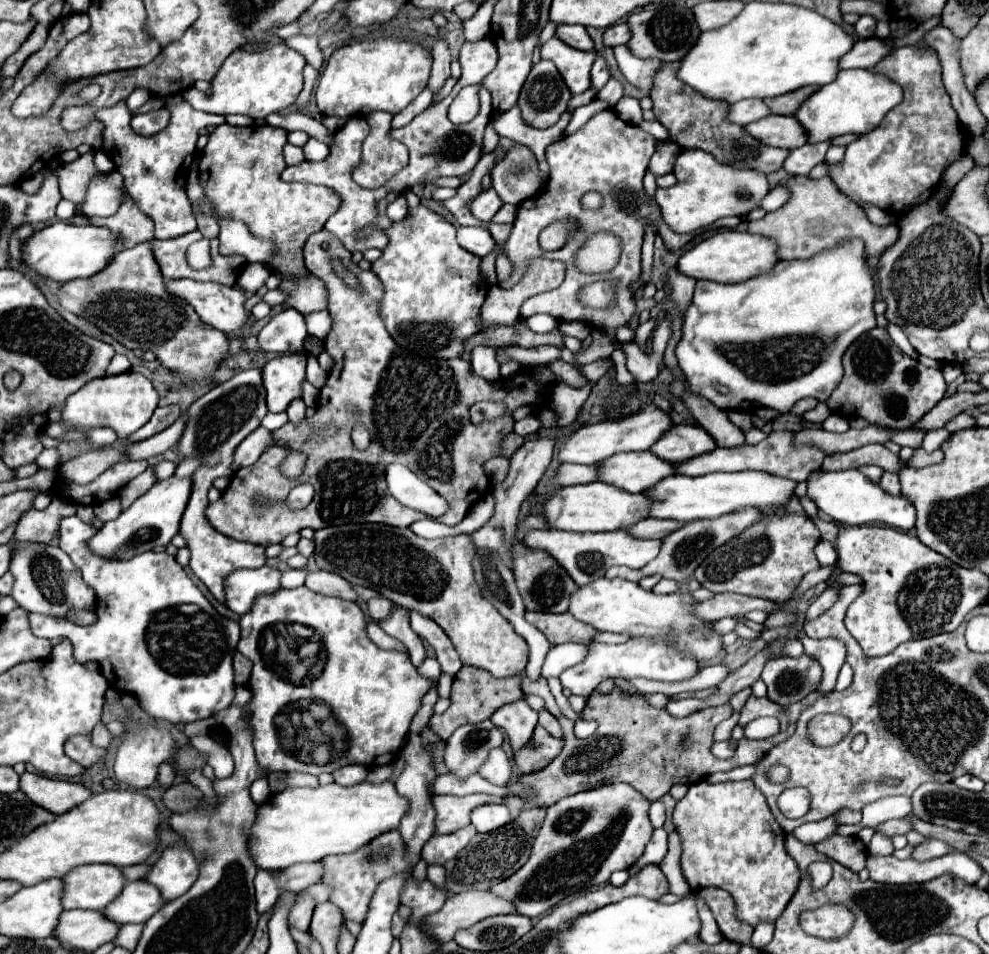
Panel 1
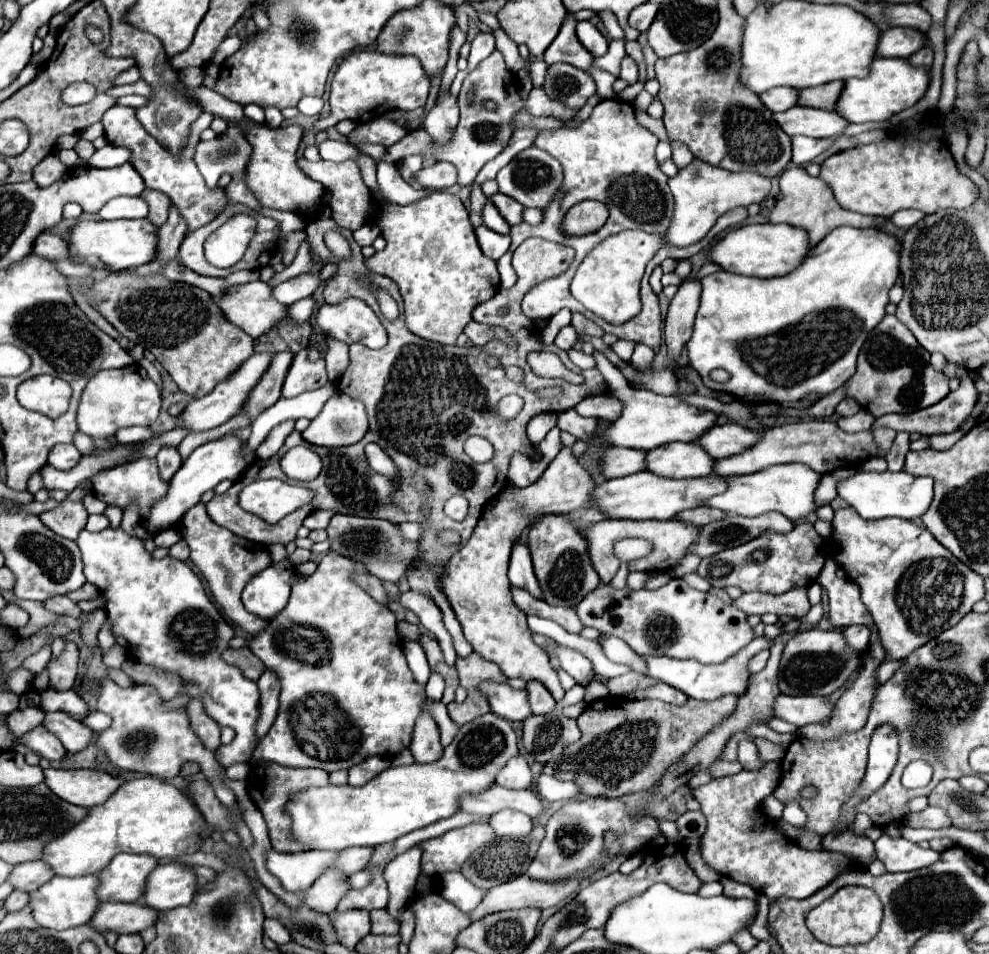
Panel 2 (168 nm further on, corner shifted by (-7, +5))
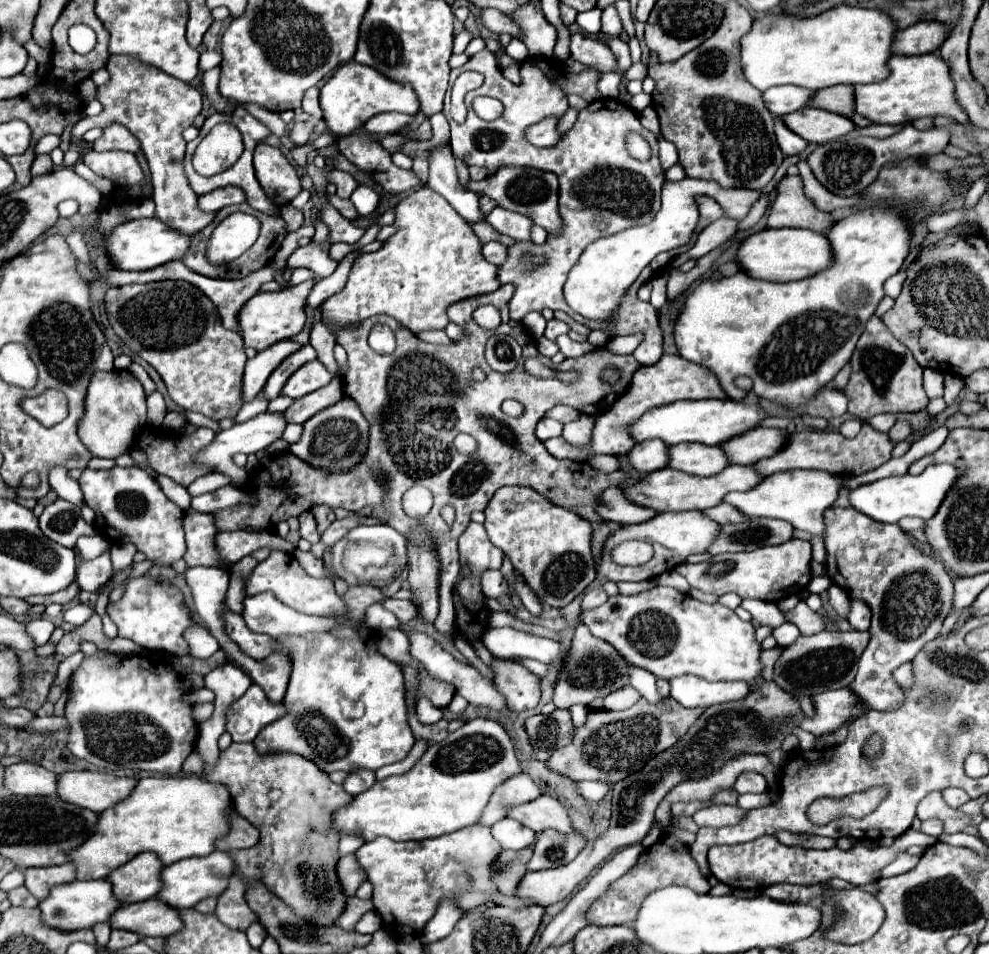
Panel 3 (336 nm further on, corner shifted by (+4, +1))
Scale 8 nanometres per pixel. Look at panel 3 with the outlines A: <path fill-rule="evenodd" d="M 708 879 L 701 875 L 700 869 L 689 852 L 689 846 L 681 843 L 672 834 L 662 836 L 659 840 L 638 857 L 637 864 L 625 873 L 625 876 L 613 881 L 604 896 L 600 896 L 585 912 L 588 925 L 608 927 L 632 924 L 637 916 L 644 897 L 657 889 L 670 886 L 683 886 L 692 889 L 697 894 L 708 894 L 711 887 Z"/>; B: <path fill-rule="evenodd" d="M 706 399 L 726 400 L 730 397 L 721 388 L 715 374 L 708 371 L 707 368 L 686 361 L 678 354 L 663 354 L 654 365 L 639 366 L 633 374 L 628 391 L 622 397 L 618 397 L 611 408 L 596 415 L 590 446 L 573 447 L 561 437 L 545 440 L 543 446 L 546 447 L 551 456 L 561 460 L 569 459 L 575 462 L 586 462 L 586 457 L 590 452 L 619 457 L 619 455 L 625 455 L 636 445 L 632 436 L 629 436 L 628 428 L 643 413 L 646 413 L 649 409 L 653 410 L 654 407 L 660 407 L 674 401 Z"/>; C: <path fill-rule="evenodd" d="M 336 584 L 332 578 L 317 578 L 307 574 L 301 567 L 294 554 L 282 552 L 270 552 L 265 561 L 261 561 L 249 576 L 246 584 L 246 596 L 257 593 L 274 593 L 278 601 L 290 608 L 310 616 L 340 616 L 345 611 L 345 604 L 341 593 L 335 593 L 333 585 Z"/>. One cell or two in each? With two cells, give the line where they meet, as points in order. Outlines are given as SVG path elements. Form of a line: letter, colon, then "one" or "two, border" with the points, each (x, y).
A: one
B: one
C: one

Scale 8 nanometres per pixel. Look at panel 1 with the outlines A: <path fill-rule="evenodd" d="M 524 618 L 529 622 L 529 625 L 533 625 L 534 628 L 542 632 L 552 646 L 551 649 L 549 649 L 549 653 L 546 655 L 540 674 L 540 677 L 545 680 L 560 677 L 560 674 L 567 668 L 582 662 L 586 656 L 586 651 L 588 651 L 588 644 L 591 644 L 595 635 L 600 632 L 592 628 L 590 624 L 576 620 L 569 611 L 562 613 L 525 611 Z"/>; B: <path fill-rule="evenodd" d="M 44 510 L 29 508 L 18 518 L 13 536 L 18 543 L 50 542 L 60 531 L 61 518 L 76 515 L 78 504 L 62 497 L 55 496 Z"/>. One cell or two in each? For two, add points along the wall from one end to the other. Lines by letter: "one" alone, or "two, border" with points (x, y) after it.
A: two, border (587, 645), (570, 641), (552, 646)
B: one

